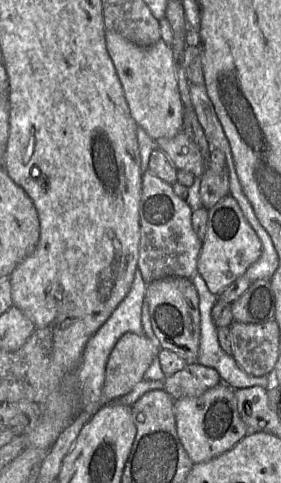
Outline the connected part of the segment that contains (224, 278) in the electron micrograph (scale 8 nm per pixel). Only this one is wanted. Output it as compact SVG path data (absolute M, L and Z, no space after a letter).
M227 195L208 209L206 234L197 260L197 274L205 281L209 291L218 295L261 256L262 243L245 218L238 202Z

